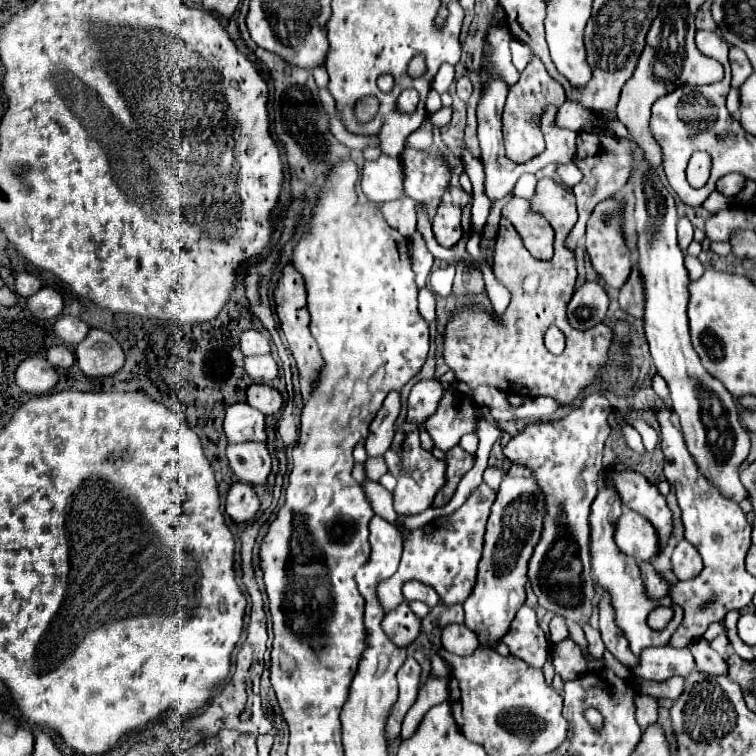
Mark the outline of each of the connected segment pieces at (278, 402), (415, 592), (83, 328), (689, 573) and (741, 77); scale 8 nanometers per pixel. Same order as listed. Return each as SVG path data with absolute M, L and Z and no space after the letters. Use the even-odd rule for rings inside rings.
M251 384L247 388L247 404L263 412L265 416L271 416L283 406L283 396L269 384Z
M416 580L405 582L402 587L402 594L409 601L425 602L431 608L439 604L437 592L431 586L425 586L425 584L421 584L421 582Z
M61 316L55 324L53 324L53 332L55 336L69 346L77 346L89 332L89 326L85 322L81 322L75 316Z
M681 540L671 556L673 562L673 572L679 580L687 580L687 578L695 578L701 570L703 570L703 562L699 552L687 542Z
M735 46L729 50L729 62L731 62L731 70L733 70L731 86L739 88L739 86L751 76L751 72L753 72L751 62L749 62L747 56L745 56L741 50L737 50Z

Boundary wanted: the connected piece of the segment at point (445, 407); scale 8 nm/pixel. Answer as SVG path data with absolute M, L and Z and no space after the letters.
M451 388L443 394L433 416L427 418L427 432L437 448L453 448L459 444L463 434L477 432L477 406L465 394Z

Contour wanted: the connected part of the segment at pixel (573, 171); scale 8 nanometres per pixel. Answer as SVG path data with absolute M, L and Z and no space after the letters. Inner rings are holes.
M569 162L569 164L559 164L559 166L557 166L557 174L559 174L559 178L563 180L563 184L565 184L567 188L573 188L575 184L579 184L579 182L583 180L583 174L579 172L579 168L577 168L573 162Z

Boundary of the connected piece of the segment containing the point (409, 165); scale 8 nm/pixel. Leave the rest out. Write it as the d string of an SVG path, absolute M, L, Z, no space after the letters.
M405 146L401 160L405 168L405 194L423 204L441 200L449 186L449 164L443 156L431 156Z

